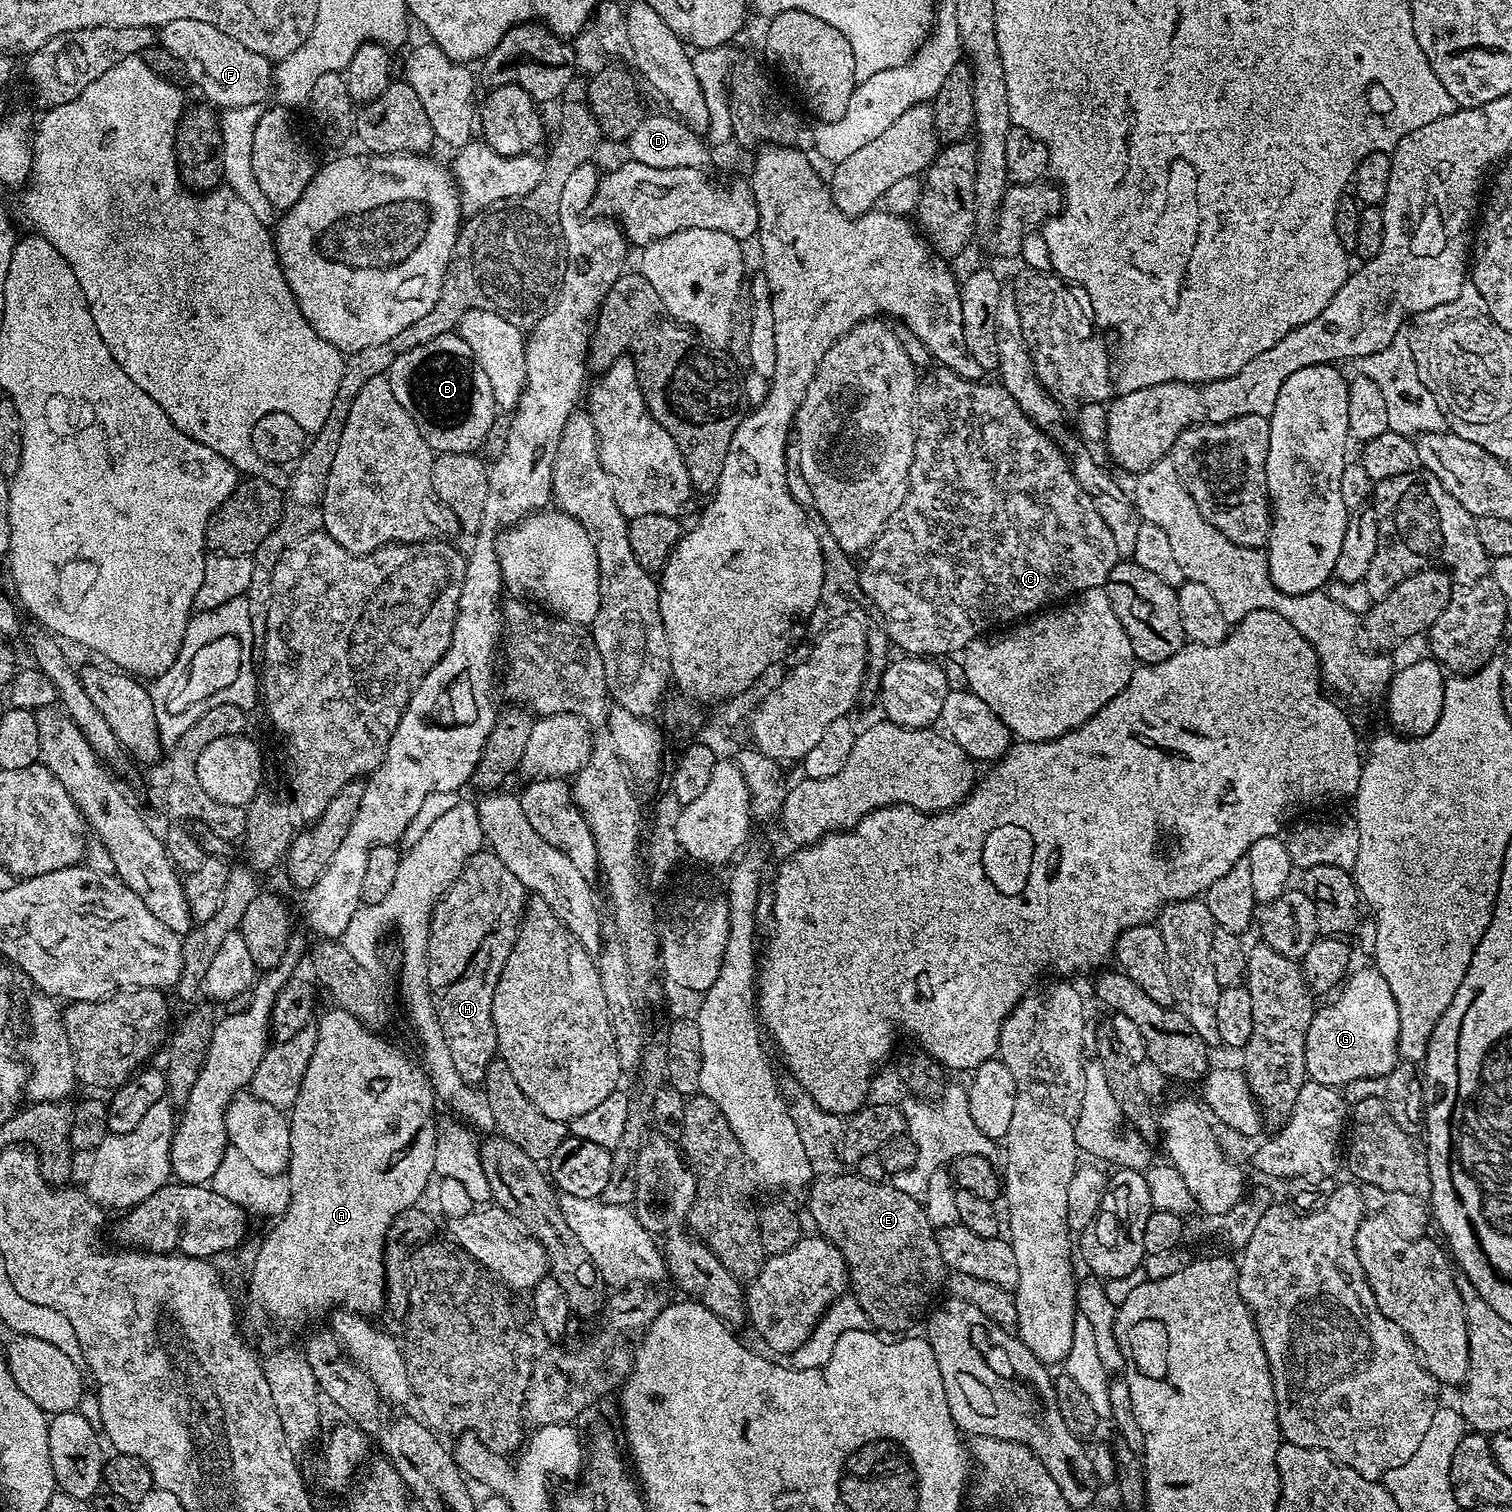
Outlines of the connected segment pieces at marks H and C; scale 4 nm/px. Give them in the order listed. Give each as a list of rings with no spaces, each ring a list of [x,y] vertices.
[[[481,850],[475,852],[473,856],[468,857],[468,861],[464,863],[464,868],[458,874],[458,878],[448,887],[446,894],[436,904],[435,910],[432,911],[432,920],[430,922],[430,930],[428,931],[428,988],[432,991],[432,1005],[436,1011],[438,1022],[442,1026],[442,1034],[444,1035],[446,1046],[450,1050],[450,1058],[454,1058],[454,1066],[457,1067],[458,1074],[462,1074],[464,1081],[473,1086],[483,1085],[486,1068],[490,1066],[490,1062],[497,1059],[498,1056],[496,1031],[494,1030],[494,1018],[492,1017],[494,986],[498,986],[502,970],[506,966],[508,951],[511,950],[512,941],[516,938],[518,931],[518,914],[523,913],[525,907],[526,890],[522,886],[522,882],[518,882],[518,878],[514,878],[514,874],[510,874],[510,870],[506,870],[506,866],[496,857],[495,852],[491,850]]]
[[[947,366],[940,367],[937,372],[925,371],[916,386],[916,445],[914,462],[908,475],[908,492],[902,506],[885,524],[863,557],[864,564],[862,560],[858,568],[860,585],[862,590],[866,590],[866,601],[880,611],[878,616],[888,632],[889,641],[895,647],[897,644],[901,653],[925,658],[941,658],[940,656],[948,656],[951,652],[963,653],[970,642],[1001,626],[1011,625],[1017,618],[1031,617],[1057,602],[1067,601],[1091,588],[1104,588],[1108,583],[1110,570],[1114,570],[1114,566],[1121,559],[1102,514],[1098,514],[1094,502],[1081,490],[1072,473],[1069,457],[1060,451],[1059,446],[1036,428],[1034,422],[1030,422],[1030,418],[1022,414],[1017,404],[1009,402],[1007,392],[997,391],[996,400],[1000,404],[976,404],[975,382],[955,376],[958,374]]]

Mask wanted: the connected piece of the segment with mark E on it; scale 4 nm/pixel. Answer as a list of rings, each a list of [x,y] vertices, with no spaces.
[[[857,1174],[817,1179],[806,1195],[816,1215],[815,1231],[830,1241],[848,1264],[850,1294],[866,1310],[869,1325],[884,1334],[904,1334],[915,1329],[912,1327],[919,1322],[920,1315],[922,1320],[929,1311],[928,1303],[942,1292],[946,1280],[944,1259],[936,1241],[937,1229],[933,1228],[923,1203],[896,1189],[891,1182],[875,1184]]]

